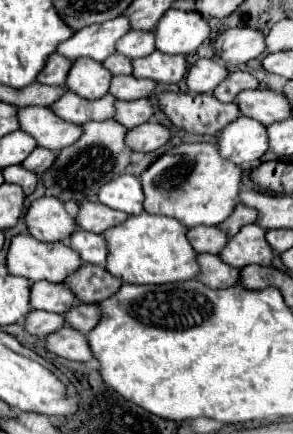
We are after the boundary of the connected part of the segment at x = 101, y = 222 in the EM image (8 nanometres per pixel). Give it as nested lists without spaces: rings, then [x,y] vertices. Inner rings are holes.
[[[82,202],[80,212],[76,216],[76,224],[82,230],[94,232],[94,234],[104,234],[104,230],[122,224],[128,218],[126,212],[110,210],[100,202]]]

